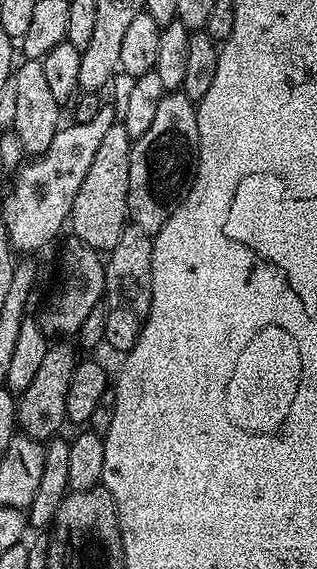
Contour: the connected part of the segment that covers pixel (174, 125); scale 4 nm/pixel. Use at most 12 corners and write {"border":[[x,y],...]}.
{"border":[[165,95],[129,151],[130,218],[156,236],[199,164],[196,102]]}

